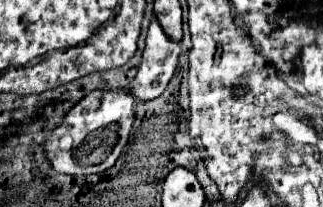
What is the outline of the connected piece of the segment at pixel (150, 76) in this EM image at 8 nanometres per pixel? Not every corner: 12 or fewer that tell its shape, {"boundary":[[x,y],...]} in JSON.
{"boundary":[[153,17],[139,71],[143,101],[159,97],[177,69],[181,43]]}

